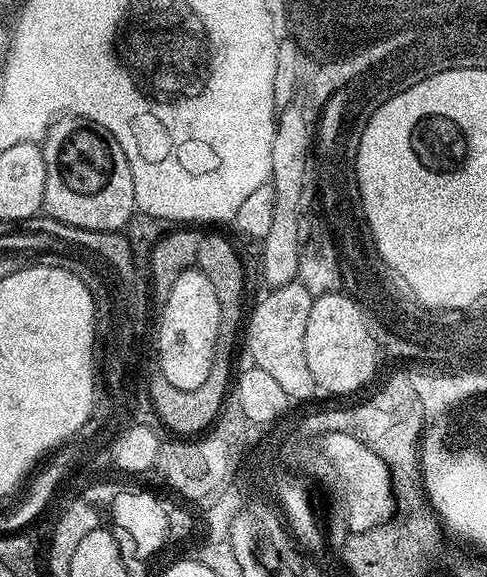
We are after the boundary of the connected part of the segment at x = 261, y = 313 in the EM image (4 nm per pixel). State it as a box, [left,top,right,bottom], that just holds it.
[245,281,317,400]

